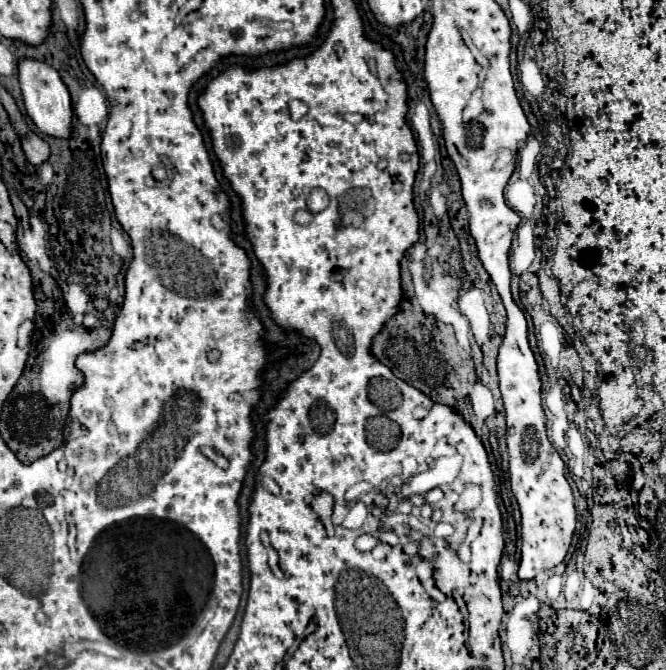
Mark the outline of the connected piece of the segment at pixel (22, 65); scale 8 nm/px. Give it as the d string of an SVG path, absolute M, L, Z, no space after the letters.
M24 58L24 60L18 62L18 76L20 76L20 88L22 88L26 112L32 118L32 122L36 124L36 128L46 136L64 138L64 140L70 138L72 136L72 116L74 116L74 112L72 112L70 92L68 92L66 84L62 82L60 74L44 62Z

